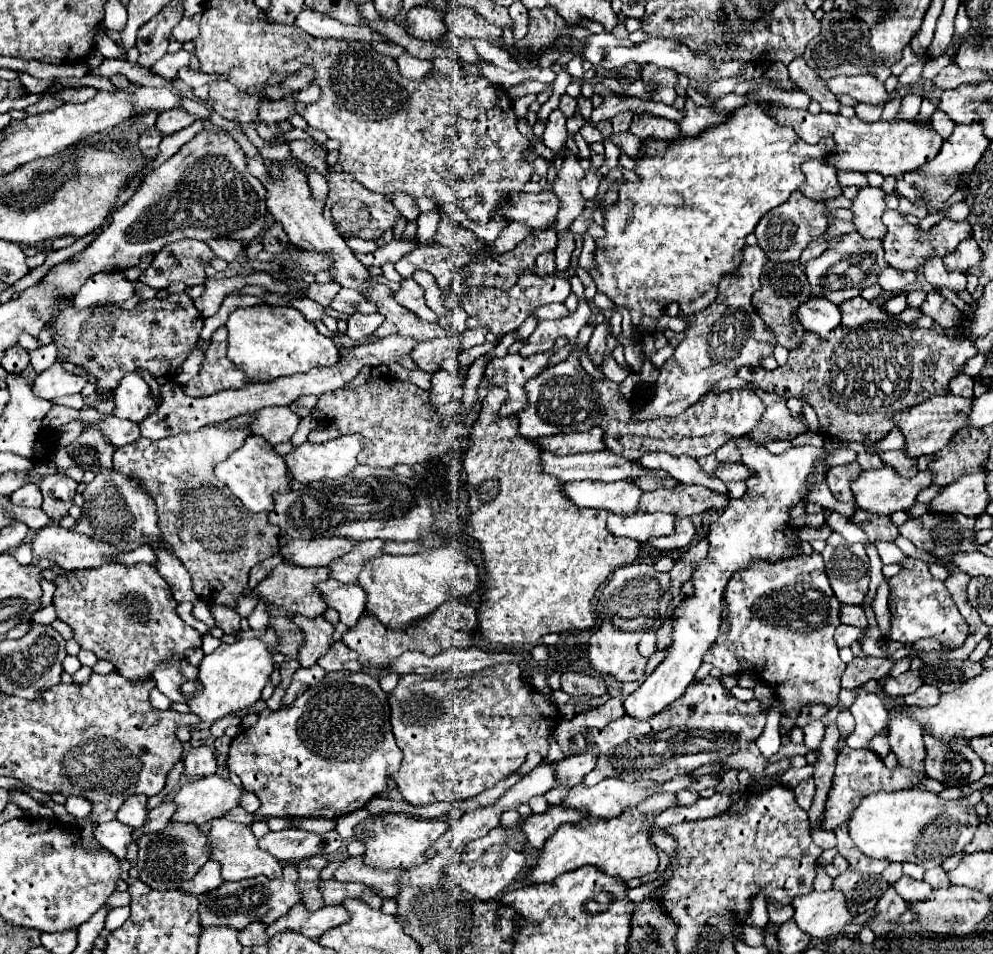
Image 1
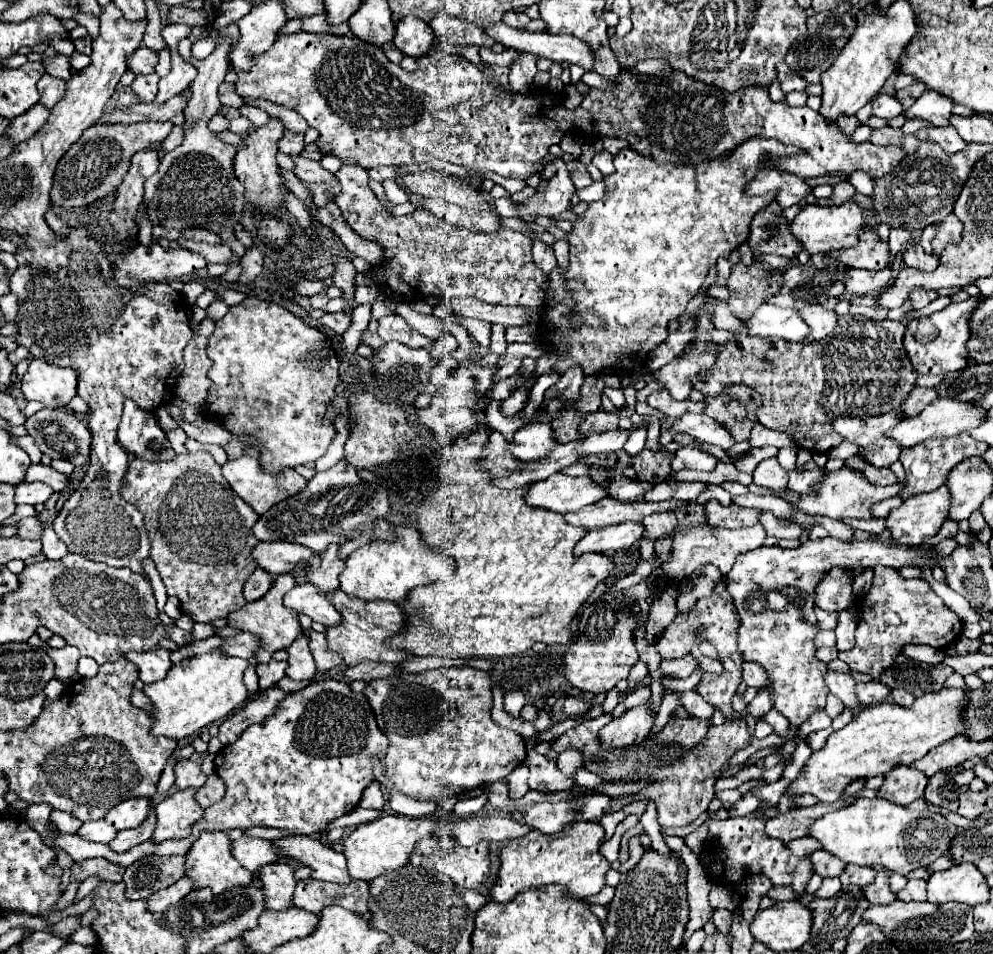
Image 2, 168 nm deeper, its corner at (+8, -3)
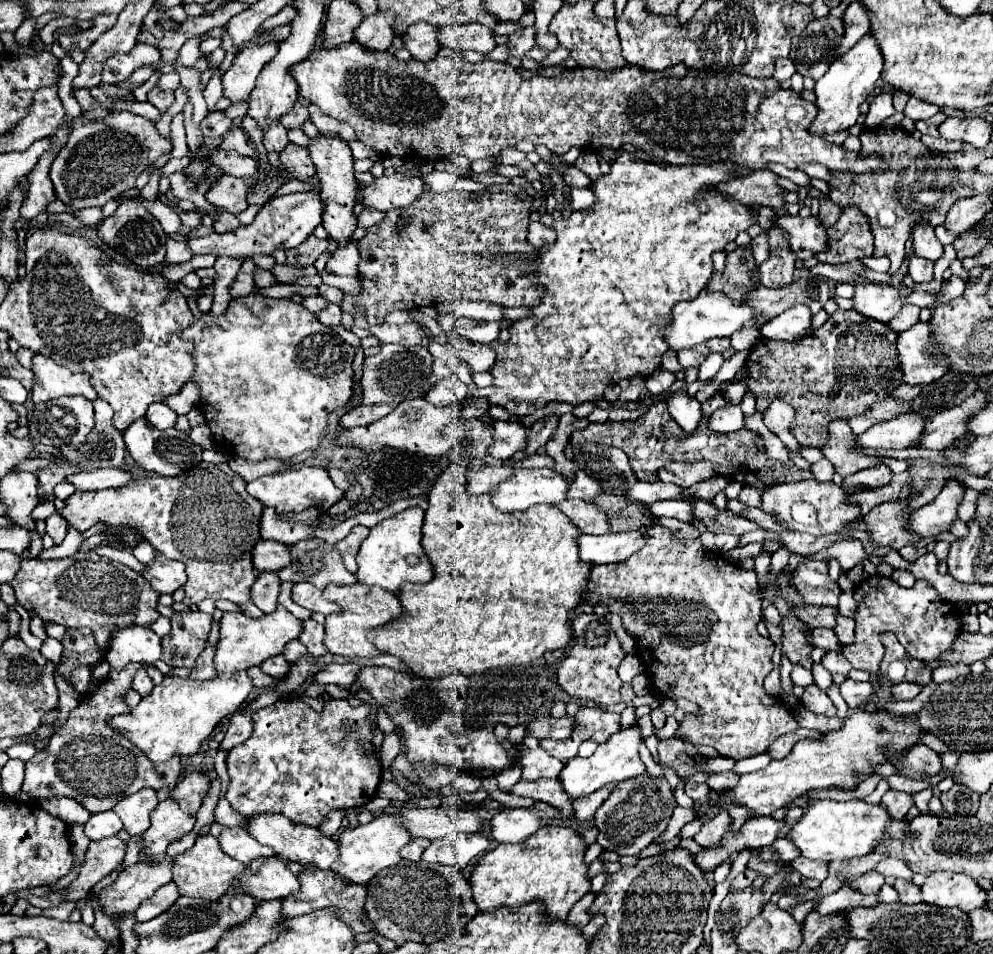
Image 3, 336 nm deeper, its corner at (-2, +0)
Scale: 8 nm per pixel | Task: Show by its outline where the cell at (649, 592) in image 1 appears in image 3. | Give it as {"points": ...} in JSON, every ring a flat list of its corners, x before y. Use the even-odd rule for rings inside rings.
{"points":[[595,613,579,615,571,621,571,629,575,635,575,645,567,653,567,657,559,663,557,669,557,681,559,685,573,697,589,699,601,705,619,703,621,701,621,685,623,681,617,675,617,669,621,661,625,659,625,651,611,629,611,625,605,621,605,617,597,617]]}

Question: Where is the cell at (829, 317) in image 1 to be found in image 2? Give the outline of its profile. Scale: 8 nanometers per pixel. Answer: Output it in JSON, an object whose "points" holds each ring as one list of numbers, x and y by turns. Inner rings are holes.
{"points":[[761,304,751,318,741,320,747,326,747,336,759,338,783,338,787,342,801,342,807,336,807,324,801,320,797,310,775,308]]}

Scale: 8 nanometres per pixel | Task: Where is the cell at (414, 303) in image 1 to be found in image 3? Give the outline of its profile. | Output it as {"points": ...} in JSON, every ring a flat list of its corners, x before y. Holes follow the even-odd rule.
{"points":[[275,265,273,275,281,281,281,283,293,283,299,277,309,277,315,275,317,269,313,265,309,267,301,267,301,265]]}

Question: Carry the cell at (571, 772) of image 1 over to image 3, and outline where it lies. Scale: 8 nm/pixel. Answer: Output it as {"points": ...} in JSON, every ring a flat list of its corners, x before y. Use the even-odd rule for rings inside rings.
{"points":[[521,777,511,791,515,795,533,797,535,800,559,807,563,811,573,811,572,802,565,797,565,789,561,789,561,781,557,781,557,777,535,779,535,781,527,781]]}

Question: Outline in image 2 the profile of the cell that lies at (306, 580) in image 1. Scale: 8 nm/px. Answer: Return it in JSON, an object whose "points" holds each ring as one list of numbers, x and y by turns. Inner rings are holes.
{"points":[[283,574,283,576,277,578,277,582,273,582,273,586,267,592,267,596,263,596,261,600,255,600,255,602,247,602,239,612,233,612,229,616,229,624,227,626,235,628,239,632,251,632,257,638,257,642,259,642,259,648,255,652,257,662,271,660,273,652,291,646,291,642,301,634,301,626,297,622,297,612,291,612,289,608,283,606,283,596,293,586,295,586,293,576,291,574]]}

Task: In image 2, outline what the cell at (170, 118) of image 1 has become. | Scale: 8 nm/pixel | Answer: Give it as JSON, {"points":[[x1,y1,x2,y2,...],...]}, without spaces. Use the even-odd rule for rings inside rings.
{"points":[[137,122,137,124,95,124,83,132,83,136,71,144,65,156,59,160,53,174,51,202,61,208,83,208,119,188,121,178,131,166,131,156,141,150,157,150,169,136,171,122]]}

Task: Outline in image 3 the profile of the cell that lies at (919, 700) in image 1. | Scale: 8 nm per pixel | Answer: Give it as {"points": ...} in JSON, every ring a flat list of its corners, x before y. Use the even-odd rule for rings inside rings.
{"points":[[903,681,903,683,893,685,893,697,895,697,897,701,899,701,899,699,909,701,909,699,917,697,919,691,921,691,921,687,919,687,917,683,907,683,907,681]]}

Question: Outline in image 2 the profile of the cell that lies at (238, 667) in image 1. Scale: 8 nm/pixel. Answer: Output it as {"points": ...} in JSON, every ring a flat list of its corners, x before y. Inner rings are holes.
{"points":[[213,650,209,654,195,656,193,660,183,660,179,666,173,666,163,680,145,684,143,694,153,704,153,710,147,712,153,720,151,734,179,742,193,736,203,726,229,716,249,698,243,684,243,672,247,666,247,660,225,658,219,650]]}

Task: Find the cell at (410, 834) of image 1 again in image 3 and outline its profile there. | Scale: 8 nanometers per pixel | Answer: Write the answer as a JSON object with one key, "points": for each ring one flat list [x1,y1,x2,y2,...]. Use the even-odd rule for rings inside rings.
{"points":[[381,813,367,825,357,825,355,829,345,829,345,831,339,833,337,843,339,843,341,851,339,851,337,863,333,863,331,869,335,873,341,873,343,877,351,879,353,883,365,885,379,871,397,865,401,861,399,851,409,841,411,841,411,837,409,837,409,831,405,827,401,827,401,817,397,817,395,813]]}

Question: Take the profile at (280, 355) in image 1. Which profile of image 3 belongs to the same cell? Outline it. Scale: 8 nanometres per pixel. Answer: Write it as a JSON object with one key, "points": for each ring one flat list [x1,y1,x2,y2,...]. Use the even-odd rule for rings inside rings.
{"points":[[247,295,243,299,233,299,229,303,229,309,219,317,219,319,213,319,211,315,203,315,201,319,193,321,191,327,187,327,185,331,179,333,179,337,183,339,191,339,193,341,193,357,195,357,195,363,197,363,197,369,195,369,195,381,199,383,201,387,201,401,205,405,201,405,201,411,207,419,207,425,211,427,213,431,213,439,215,439,215,447,221,449,221,451,227,451,231,455,237,455,237,457,243,457,247,461,263,461,263,459,291,459,299,453,305,453,305,451,317,451,321,447,321,441,323,437,327,435,327,419,333,411,341,409,343,405,347,405,347,401,351,399,351,393,353,393,353,369,351,369,351,363,353,363,353,355,355,355,355,349,345,343,335,331,327,329,313,313,309,313,301,303,293,303,291,299,271,299,271,297,263,297,263,295]]}

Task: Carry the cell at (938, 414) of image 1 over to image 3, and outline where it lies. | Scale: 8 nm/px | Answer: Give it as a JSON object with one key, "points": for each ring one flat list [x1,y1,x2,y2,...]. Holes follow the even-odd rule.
{"points":[[847,417,831,421,829,439,821,451,835,465,835,471,841,473,843,477,853,475,869,465,885,463,889,459,889,457,881,457,881,455,863,453,863,447,857,445,857,435,849,429]]}

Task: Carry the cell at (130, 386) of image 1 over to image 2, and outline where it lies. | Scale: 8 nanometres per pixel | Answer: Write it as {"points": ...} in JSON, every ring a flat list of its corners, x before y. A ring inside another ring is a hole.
{"points":[[127,402,123,408,123,422,117,430,117,442,137,458,149,462,173,462,175,450,171,448,165,432,155,424,153,414]]}

